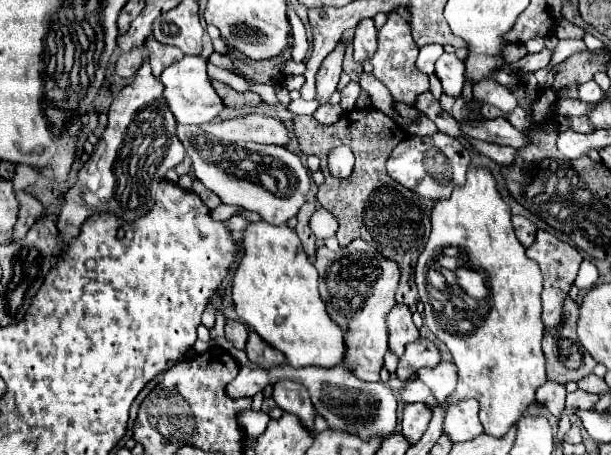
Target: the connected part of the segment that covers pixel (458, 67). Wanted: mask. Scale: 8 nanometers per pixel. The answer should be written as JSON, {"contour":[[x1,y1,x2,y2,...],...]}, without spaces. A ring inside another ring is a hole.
{"contour":[[442,54,436,62,436,76,442,82,442,90,448,96,460,96,462,94,462,84,464,84,464,72,466,66,460,58,454,54]]}

